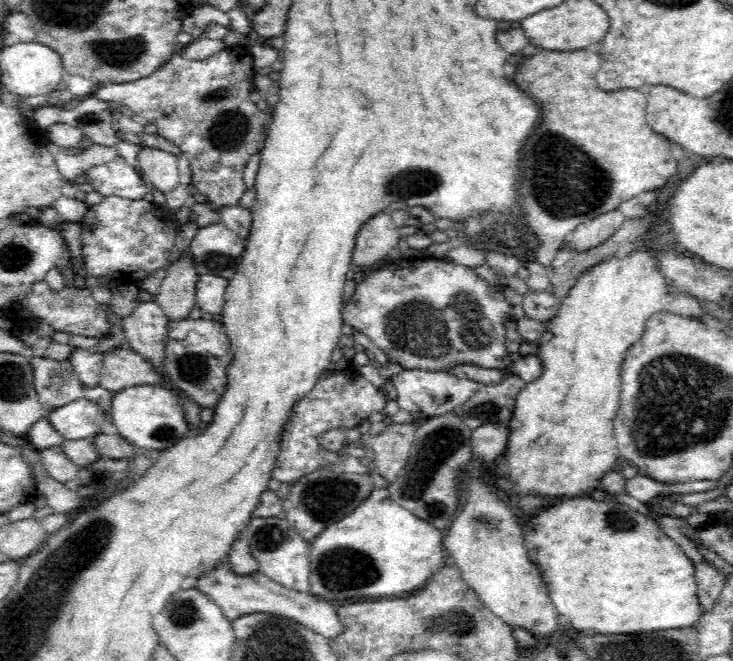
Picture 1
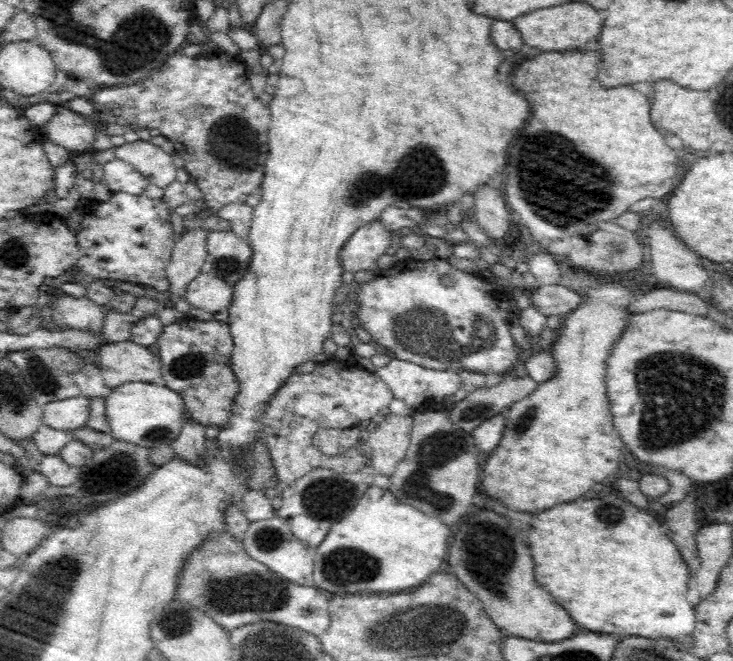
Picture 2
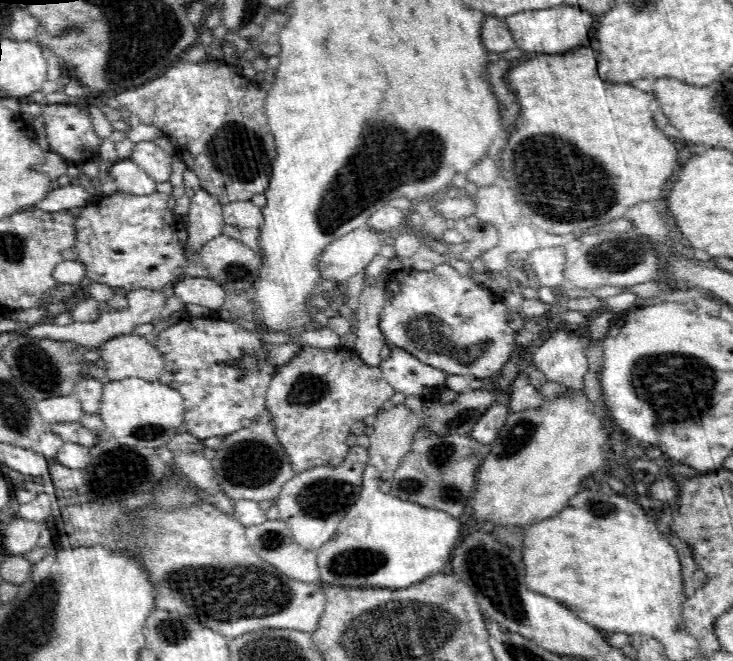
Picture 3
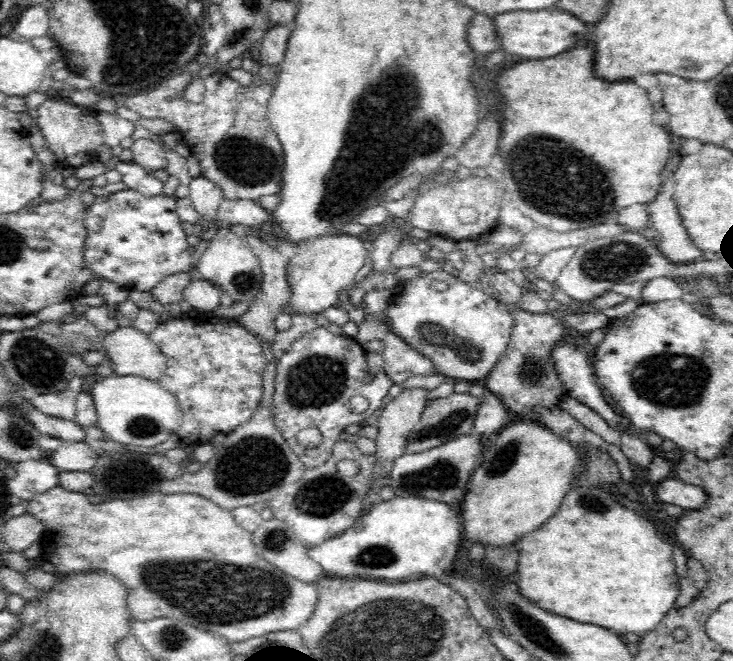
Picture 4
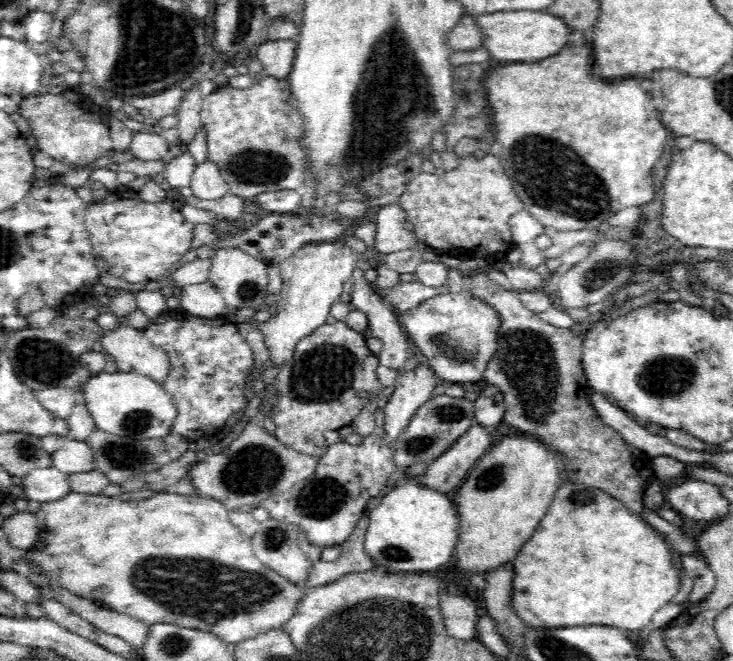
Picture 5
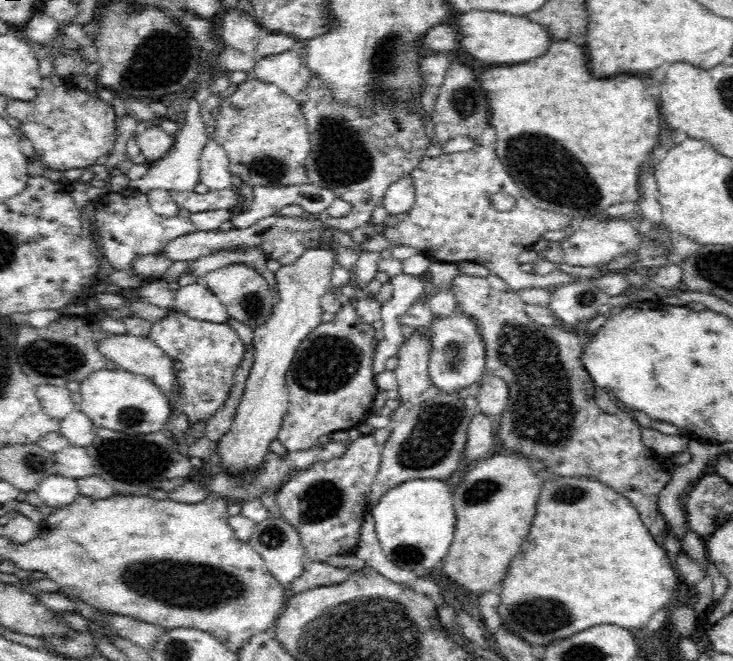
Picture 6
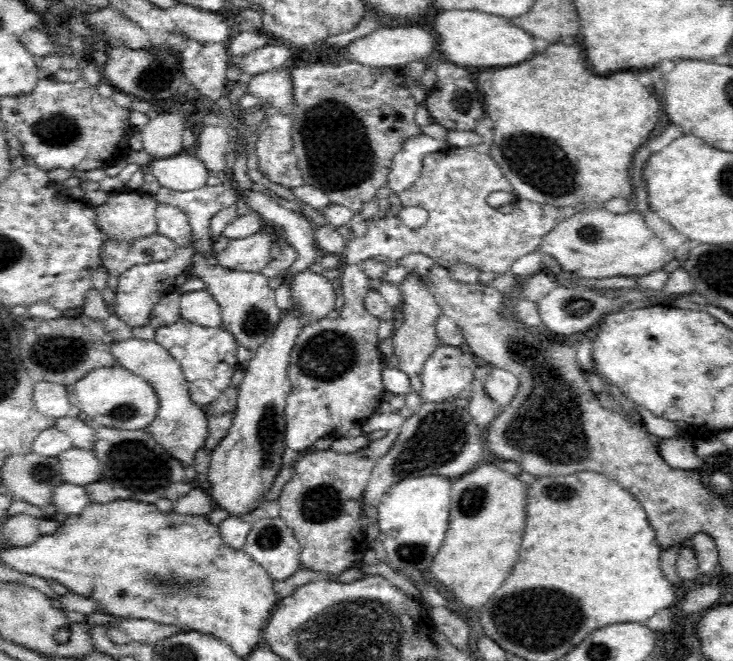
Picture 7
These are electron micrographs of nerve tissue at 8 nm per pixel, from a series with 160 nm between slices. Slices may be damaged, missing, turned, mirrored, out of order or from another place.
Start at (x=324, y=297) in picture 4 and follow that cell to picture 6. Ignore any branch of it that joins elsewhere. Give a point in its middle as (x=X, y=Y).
(x=258, y=421)

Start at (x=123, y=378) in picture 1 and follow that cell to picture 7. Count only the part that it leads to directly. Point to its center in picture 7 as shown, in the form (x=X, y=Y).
(x=181, y=428)

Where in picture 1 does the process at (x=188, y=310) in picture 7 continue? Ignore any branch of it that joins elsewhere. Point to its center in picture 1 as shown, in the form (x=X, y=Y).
(x=211, y=291)

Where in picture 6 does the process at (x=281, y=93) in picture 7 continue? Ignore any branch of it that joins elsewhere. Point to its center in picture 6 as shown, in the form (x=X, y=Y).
(x=287, y=70)

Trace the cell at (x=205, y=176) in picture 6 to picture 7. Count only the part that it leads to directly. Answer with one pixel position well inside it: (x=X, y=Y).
(x=212, y=148)

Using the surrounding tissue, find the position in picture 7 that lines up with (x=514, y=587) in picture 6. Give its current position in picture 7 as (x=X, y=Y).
(x=514, y=587)

